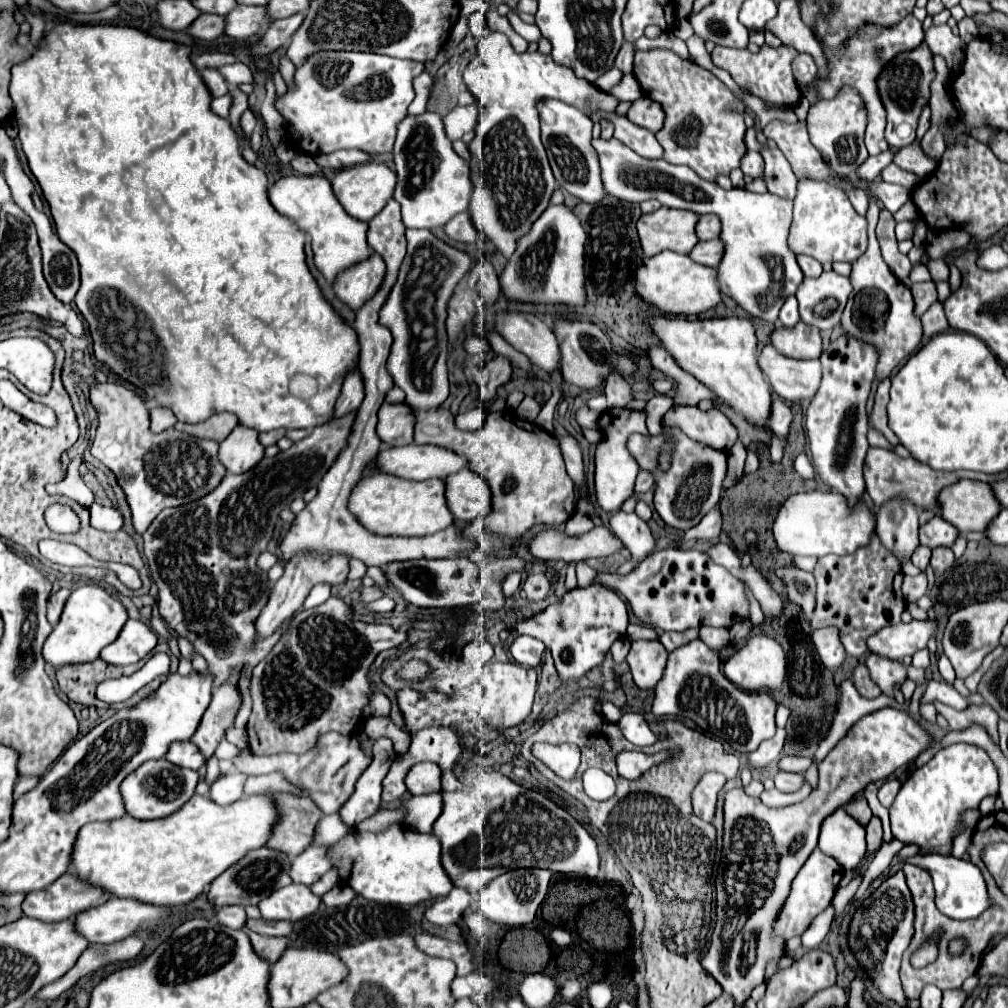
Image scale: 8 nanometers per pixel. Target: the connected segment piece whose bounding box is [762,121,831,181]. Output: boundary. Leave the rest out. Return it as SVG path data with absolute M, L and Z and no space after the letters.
M772 121L763 129L767 139L776 142L799 179L825 179L831 169L823 163L819 151L811 144L806 126L778 126Z

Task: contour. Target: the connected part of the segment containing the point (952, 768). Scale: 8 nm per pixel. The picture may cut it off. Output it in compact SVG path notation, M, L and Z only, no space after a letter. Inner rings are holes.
M957 743L941 749L923 767L915 769L901 785L889 815L893 837L905 845L917 845L919 855L951 855L955 831L963 825L963 813L977 809L985 795L997 793L997 769L989 755L973 745Z

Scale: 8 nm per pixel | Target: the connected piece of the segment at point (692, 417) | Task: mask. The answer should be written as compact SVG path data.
M673 405L661 419L663 429L681 429L689 439L717 451L729 451L737 441L737 429L719 411L701 411L699 407Z

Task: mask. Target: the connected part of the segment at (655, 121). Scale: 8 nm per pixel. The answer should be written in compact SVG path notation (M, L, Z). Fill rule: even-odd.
M641 97L637 99L631 109L627 111L627 117L629 121L633 121L635 125L641 125L645 129L649 129L651 133L657 133L661 131L663 123L665 123L665 113L663 113L663 107L649 99L649 97Z

